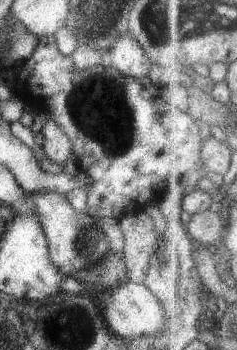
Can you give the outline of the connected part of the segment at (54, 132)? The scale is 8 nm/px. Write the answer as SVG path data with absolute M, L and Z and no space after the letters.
M50 118L45 120L41 132L44 137L44 144L41 146L45 156L52 162L64 165L73 154L72 141L66 136L62 127Z

